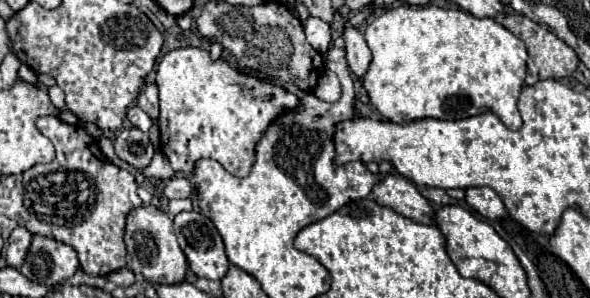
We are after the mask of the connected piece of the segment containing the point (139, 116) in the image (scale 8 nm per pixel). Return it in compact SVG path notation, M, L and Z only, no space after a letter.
M131 106L129 108L129 112L127 112L127 120L133 124L133 126L137 126L139 130L143 130L143 132L147 132L149 128L151 128L151 118L139 108L139 106Z

